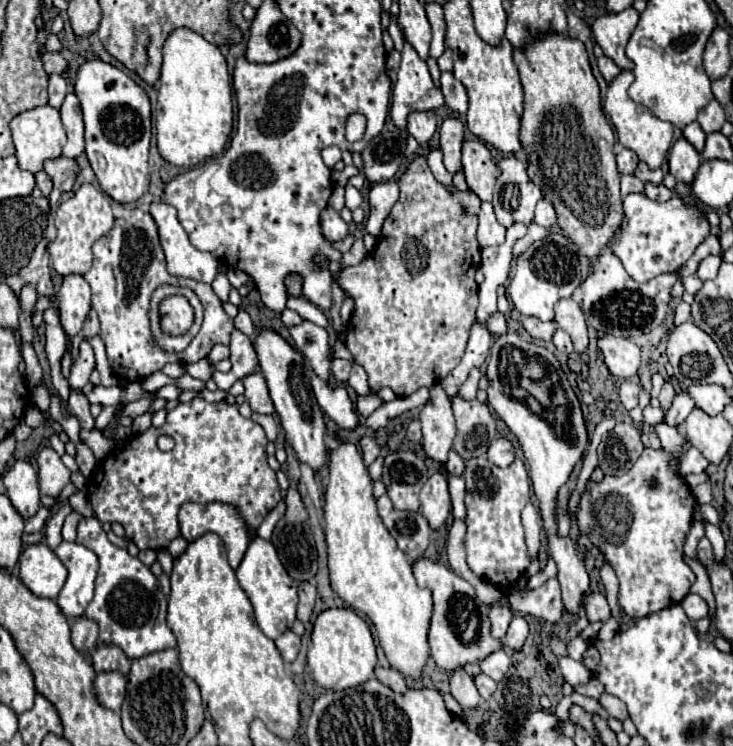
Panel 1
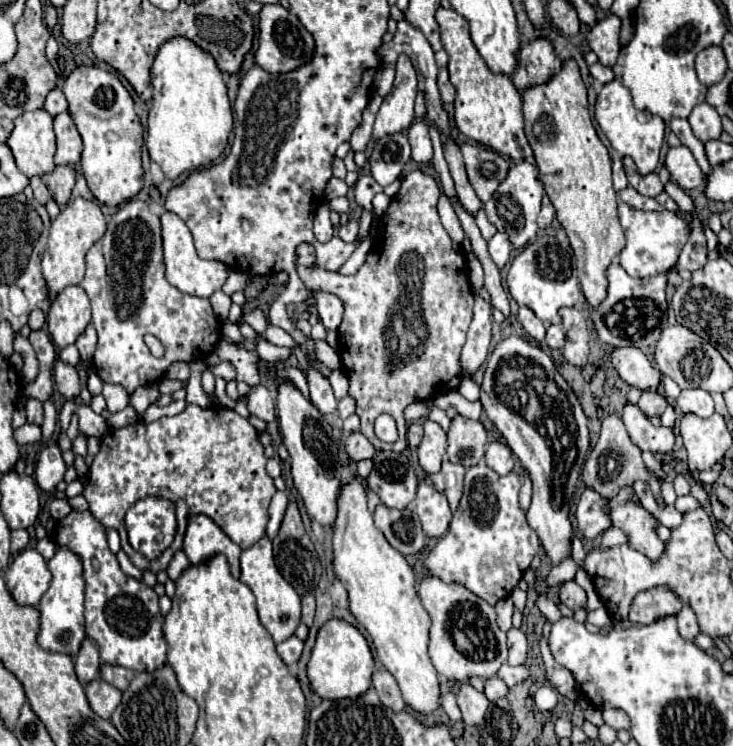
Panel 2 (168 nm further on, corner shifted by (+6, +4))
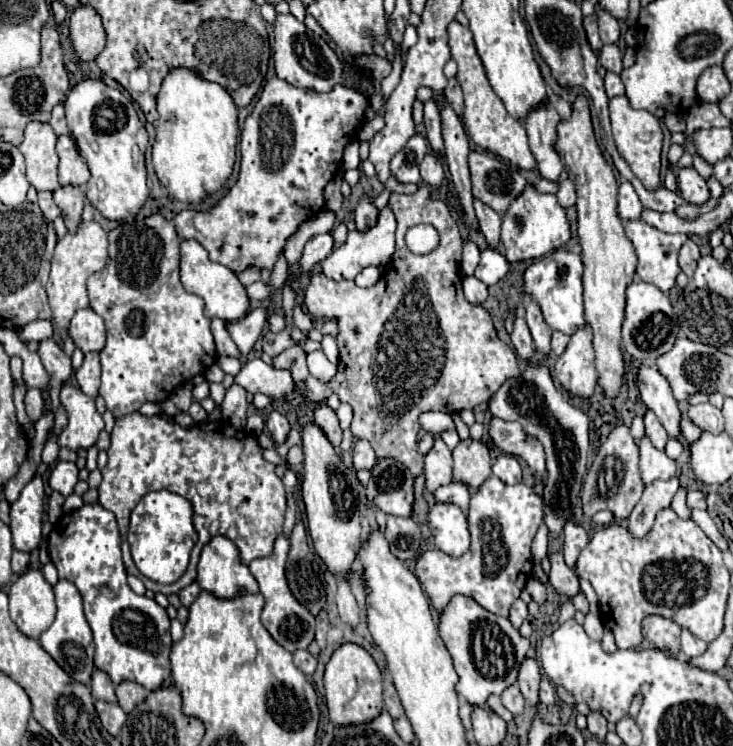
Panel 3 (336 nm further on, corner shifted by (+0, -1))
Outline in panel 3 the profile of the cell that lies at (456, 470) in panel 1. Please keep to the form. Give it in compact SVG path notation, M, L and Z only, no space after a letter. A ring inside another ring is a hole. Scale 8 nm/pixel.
M450 482L446 486L440 486L434 492L436 502L446 502L446 504L456 504L458 508L462 508L464 512L468 510L468 502L470 502L470 490L464 484L458 482Z

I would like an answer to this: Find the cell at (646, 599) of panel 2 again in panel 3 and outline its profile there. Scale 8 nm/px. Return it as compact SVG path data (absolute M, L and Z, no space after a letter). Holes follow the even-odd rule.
M648 616L642 622L642 632L644 638L660 650L668 650L670 654L674 654L674 658L682 658L680 654L680 626L676 622L672 622L670 618L662 618L662 616Z

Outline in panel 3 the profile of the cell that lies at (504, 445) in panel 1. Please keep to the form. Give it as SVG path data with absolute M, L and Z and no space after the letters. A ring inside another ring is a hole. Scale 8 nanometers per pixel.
M502 454L496 458L496 462L492 466L492 474L498 476L506 484L518 484L522 480L522 468L520 468L518 460L508 454Z

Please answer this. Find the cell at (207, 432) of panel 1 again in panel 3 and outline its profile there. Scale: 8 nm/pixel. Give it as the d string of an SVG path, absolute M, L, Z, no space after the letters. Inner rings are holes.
M140 412L128 414L126 418L120 418L112 428L112 446L108 450L108 464L102 470L102 476L104 476L102 484L98 486L98 492L100 492L98 502L106 510L114 512L118 518L122 538L122 559L126 564L128 574L132 574L132 576L138 576L140 572L130 556L127 536L130 510L136 506L138 498L142 498L150 490L164 490L166 488L170 492L176 492L176 494L188 498L194 506L194 526L196 526L200 538L192 550L188 572L178 582L168 584L168 586L156 584L140 574L140 580L146 584L146 588L156 594L164 594L164 596L178 594L182 588L192 584L196 580L196 564L198 564L200 552L206 546L206 542L210 542L210 538L214 538L214 536L226 536L228 540L232 540L240 550L242 564L248 566L256 558L270 556L274 540L276 540L278 532L282 532L284 512L286 512L286 494L284 494L282 480L274 474L274 464L270 464L262 458L262 450L260 450L254 436L250 436L244 430L236 430L234 426L224 424L224 422L210 420L210 422L200 422L198 426L192 426L192 428L182 428L178 424L170 424L162 416L144 416Z

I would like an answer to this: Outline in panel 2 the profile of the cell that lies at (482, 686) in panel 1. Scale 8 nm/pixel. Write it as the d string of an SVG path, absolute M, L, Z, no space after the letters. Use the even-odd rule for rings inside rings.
M490 677L490 679L484 681L484 695L486 695L492 703L496 703L496 701L498 701L500 697L504 697L506 693L508 693L508 687L504 685L502 679Z

